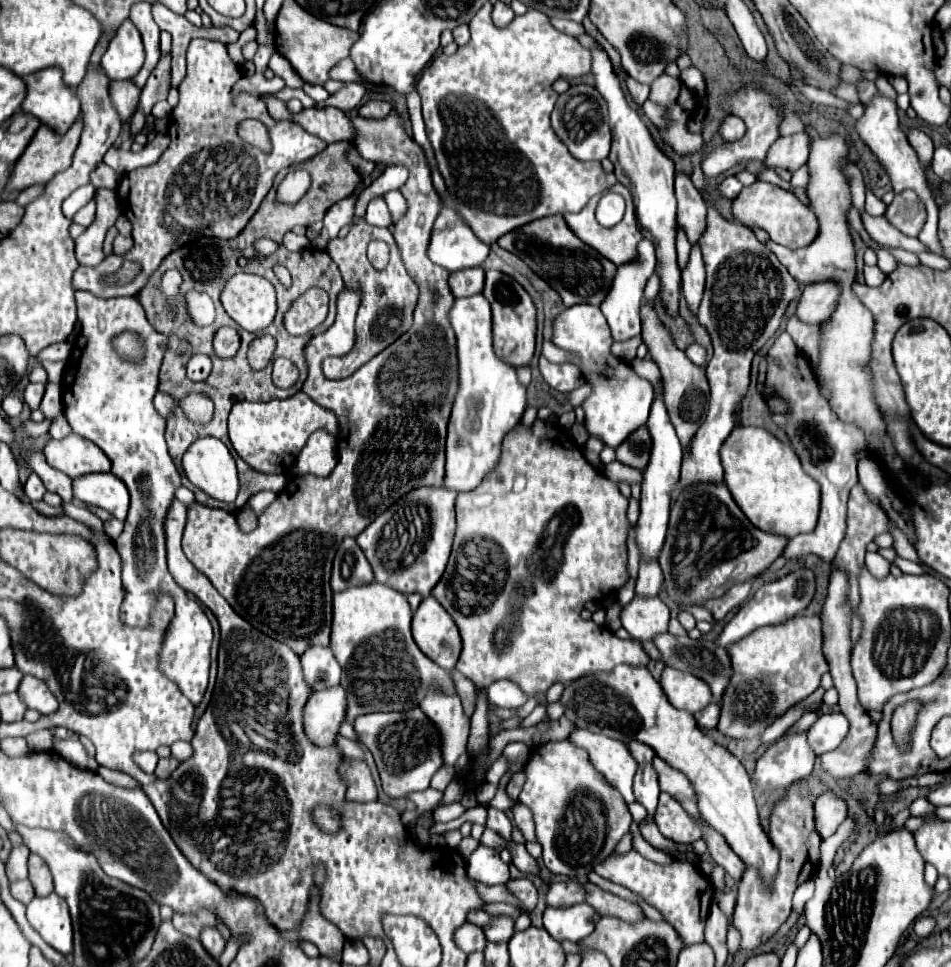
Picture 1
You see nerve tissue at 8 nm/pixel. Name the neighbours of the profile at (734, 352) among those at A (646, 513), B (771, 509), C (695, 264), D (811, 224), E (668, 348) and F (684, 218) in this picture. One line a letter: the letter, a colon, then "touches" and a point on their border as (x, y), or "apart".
A: touches (678, 478)
B: touches (719, 452)
C: touches (704, 280)
D: touches (743, 224)
E: touches (706, 410)
F: touches (705, 227)

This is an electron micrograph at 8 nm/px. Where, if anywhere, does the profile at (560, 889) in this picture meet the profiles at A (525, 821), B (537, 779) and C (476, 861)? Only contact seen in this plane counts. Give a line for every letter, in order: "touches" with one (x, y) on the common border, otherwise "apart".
A: apart
B: touches (574, 877)
C: apart

